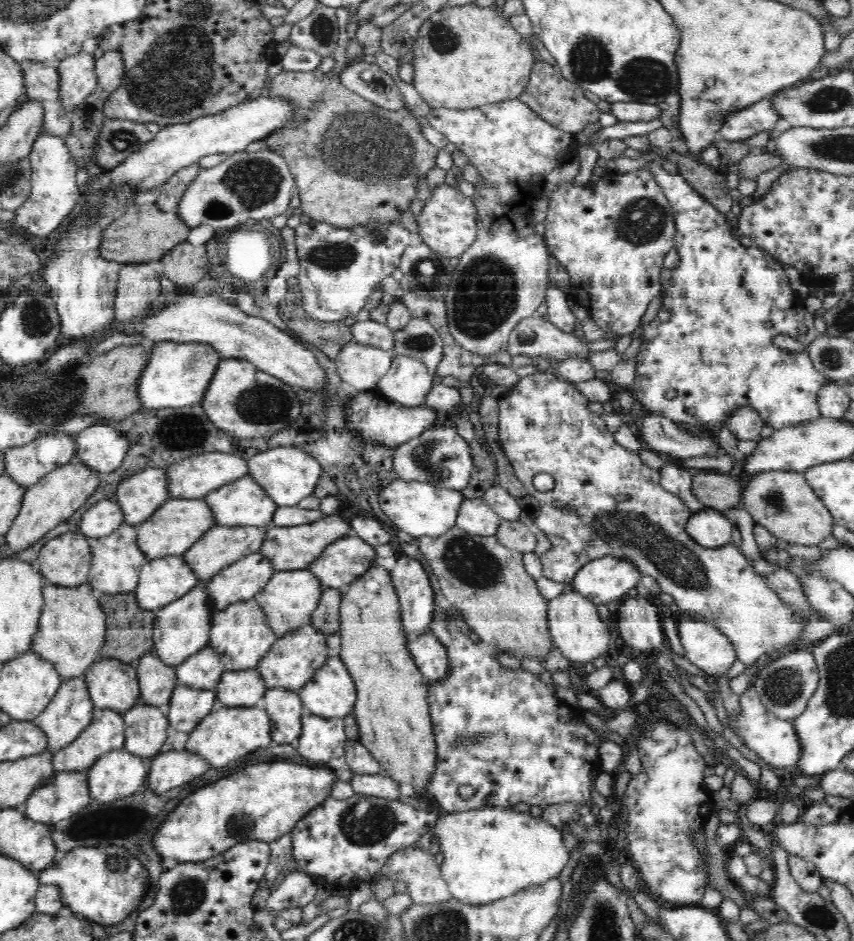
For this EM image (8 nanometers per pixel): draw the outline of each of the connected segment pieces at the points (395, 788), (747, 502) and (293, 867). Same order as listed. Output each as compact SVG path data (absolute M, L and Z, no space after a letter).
M383 773L358 774L352 776L350 782L354 791L366 796L374 796L386 800L398 800L401 793L405 792L402 786Z
M772 471L751 475L743 494L743 508L752 515L755 523L767 528L776 539L782 538L804 546L816 546L820 540L830 536L831 511L816 496L803 472Z
M292 832L282 836L282 839L276 840L276 842L271 842L271 857L269 858L269 864L265 872L265 880L278 882L283 879L288 872L293 873L294 871L301 872L297 870L297 862L292 857Z

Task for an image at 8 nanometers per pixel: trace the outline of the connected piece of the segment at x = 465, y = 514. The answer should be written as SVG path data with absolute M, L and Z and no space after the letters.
M465 498L455 526L470 534L492 536L499 529L501 518L480 498Z

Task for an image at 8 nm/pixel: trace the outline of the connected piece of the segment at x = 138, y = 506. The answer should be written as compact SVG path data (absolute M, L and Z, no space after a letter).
M160 467L147 468L120 481L115 499L123 509L124 523L138 526L171 498L168 474Z

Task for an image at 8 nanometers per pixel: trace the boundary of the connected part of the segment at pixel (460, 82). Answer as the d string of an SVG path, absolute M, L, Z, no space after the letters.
M464 5L442 8L418 29L411 48L414 54L413 85L432 109L472 109L518 98L526 89L535 64L528 42L494 7Z

